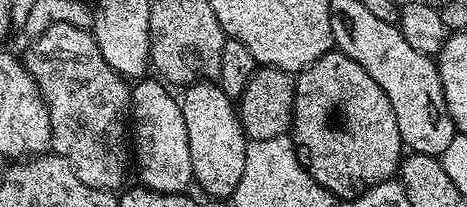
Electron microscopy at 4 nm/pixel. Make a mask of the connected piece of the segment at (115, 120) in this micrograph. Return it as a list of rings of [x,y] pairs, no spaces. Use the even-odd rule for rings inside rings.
[[[54,22],[32,42],[35,43],[21,61],[33,76],[49,112],[50,149],[71,163],[81,184],[118,191],[127,178],[127,166],[129,170],[131,86],[128,79],[106,63],[90,29]]]

